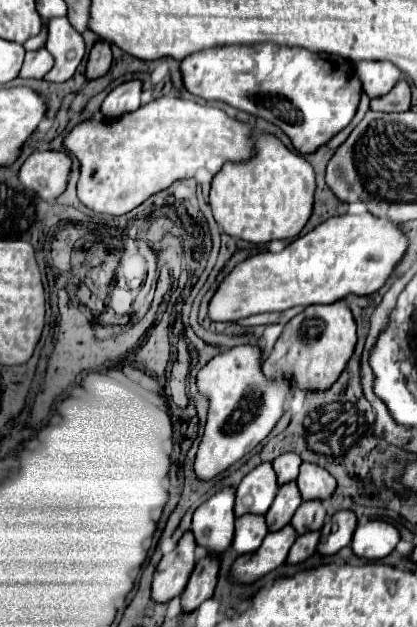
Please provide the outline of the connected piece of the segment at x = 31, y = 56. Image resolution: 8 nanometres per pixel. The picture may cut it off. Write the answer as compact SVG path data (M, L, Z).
M46 48L26 52L24 66L20 70L20 78L42 78L52 68L52 56Z

